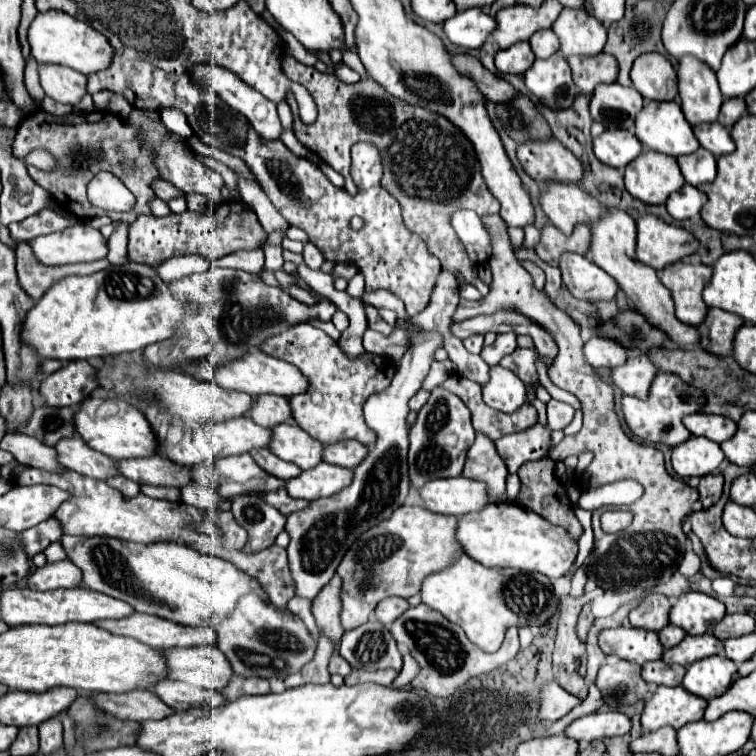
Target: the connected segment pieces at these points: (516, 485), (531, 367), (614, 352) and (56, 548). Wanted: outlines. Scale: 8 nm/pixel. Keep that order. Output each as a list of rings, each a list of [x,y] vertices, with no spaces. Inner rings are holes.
[[[509,475],[507,477],[507,499],[509,501],[515,501],[517,495],[519,495],[519,489],[521,489],[521,481],[517,475]]]
[[[515,349],[515,353],[507,355],[501,359],[501,365],[517,373],[517,377],[529,387],[533,385],[535,389],[541,385],[539,375],[537,375],[537,351],[535,349]]]
[[[597,335],[591,337],[583,345],[583,355],[585,355],[585,361],[595,369],[597,367],[617,367],[625,363],[627,359],[627,351],[621,345],[617,345],[611,339],[597,337]]]
[[[59,541],[51,543],[43,553],[47,555],[47,561],[61,561],[61,559],[65,559],[65,557],[67,557],[67,555],[65,555],[65,551],[61,549],[61,543],[59,543]]]

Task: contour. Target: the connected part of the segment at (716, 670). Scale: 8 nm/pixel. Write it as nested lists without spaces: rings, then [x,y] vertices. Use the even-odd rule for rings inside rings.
[[[711,655],[687,667],[683,687],[693,695],[709,701],[713,697],[723,695],[735,679],[737,679],[735,663],[727,661],[727,657]]]

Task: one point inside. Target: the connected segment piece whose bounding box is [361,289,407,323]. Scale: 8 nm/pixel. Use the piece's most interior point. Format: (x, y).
(386, 299)

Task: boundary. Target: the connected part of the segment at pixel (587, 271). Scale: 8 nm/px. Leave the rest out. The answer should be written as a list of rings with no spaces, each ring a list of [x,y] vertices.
[[[563,253],[559,261],[559,269],[563,283],[577,299],[611,301],[619,291],[615,279],[585,255]]]

